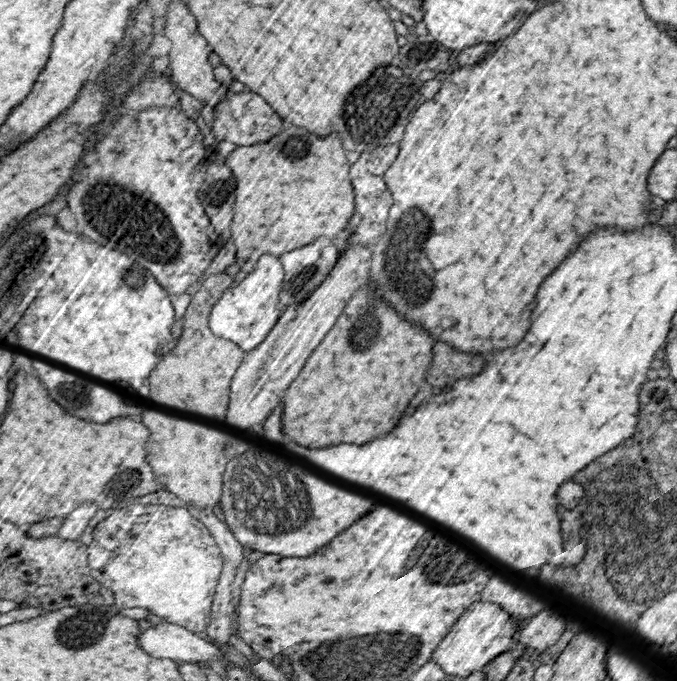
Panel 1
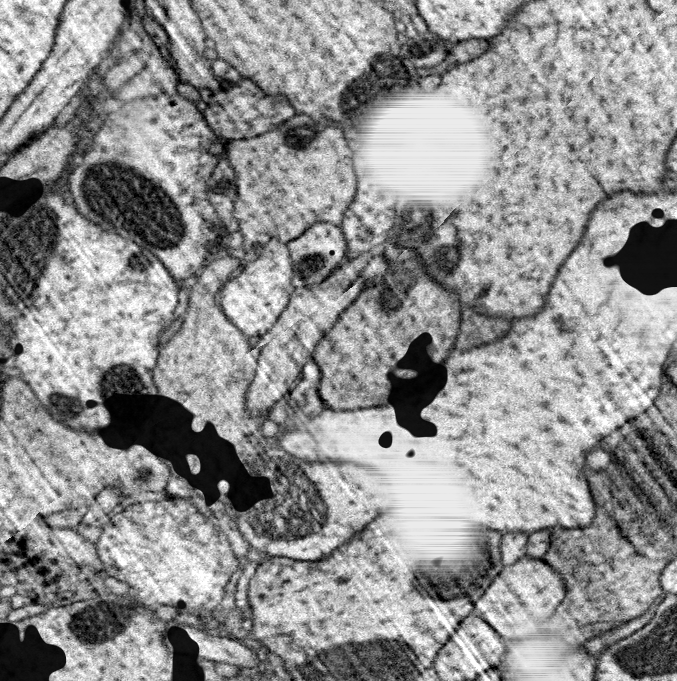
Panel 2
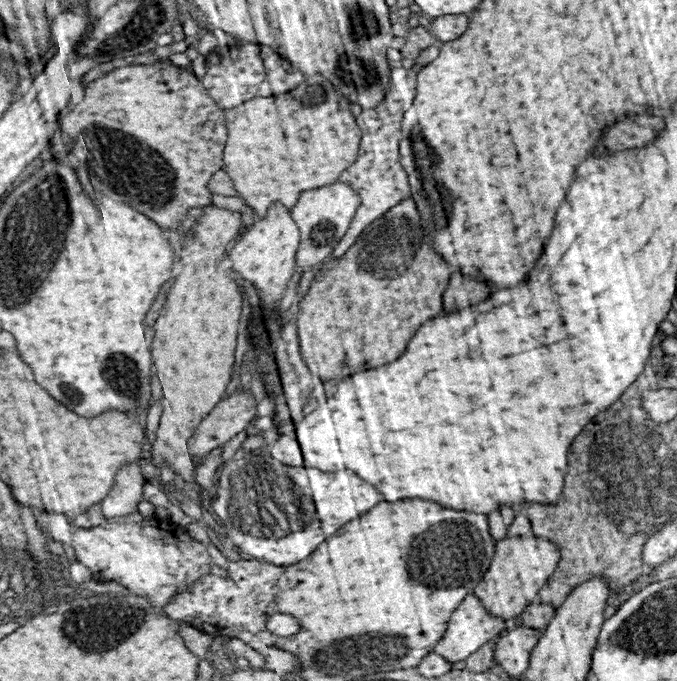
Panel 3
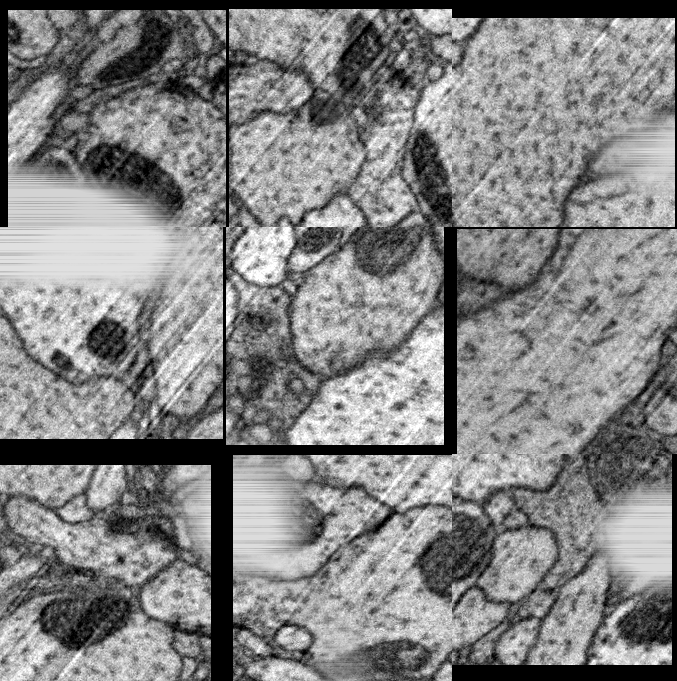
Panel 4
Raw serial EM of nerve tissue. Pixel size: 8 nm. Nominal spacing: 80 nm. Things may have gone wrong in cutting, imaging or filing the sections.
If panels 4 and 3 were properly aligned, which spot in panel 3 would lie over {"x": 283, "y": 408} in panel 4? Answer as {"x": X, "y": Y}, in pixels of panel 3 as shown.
{"x": 287, "y": 405}

